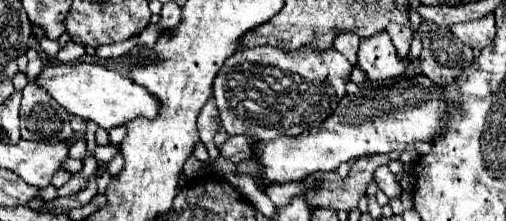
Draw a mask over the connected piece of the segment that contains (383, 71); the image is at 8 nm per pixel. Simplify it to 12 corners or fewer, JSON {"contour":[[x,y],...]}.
{"contour":[[386,32],[362,38],[358,66],[370,80],[400,76],[400,60]]}

